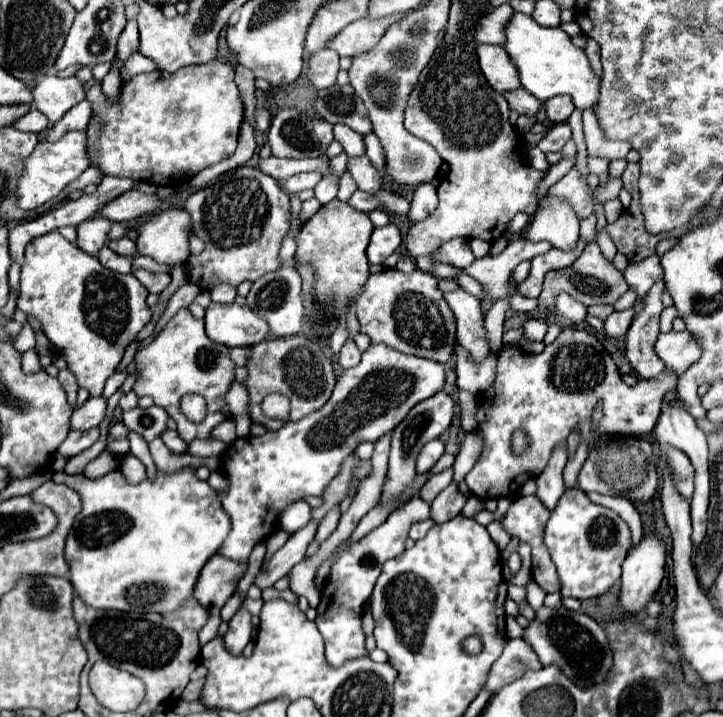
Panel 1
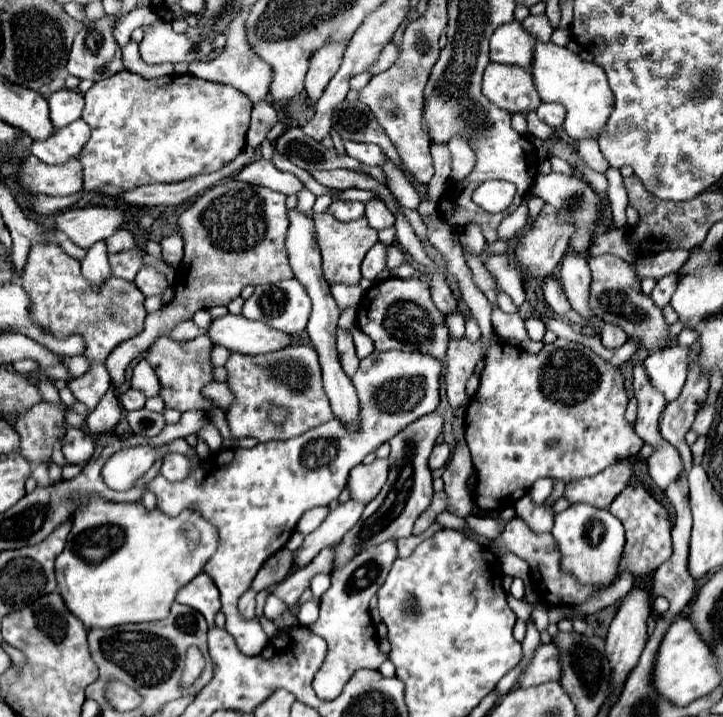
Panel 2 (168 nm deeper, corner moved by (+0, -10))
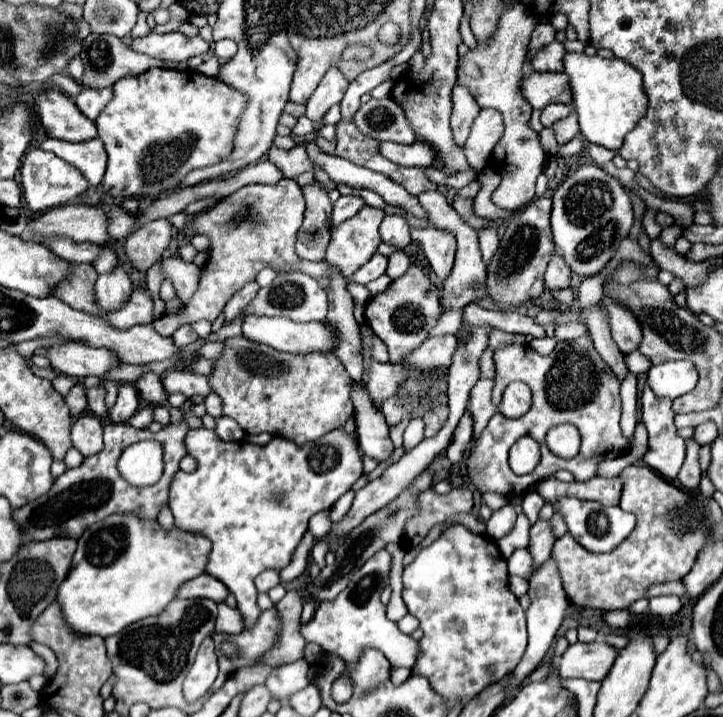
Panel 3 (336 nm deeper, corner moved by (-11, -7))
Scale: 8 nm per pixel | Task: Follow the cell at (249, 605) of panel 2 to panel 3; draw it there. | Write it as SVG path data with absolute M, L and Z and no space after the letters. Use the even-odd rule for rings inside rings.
M267 570L267 572L261 572L257 578L255 578L255 588L259 594L265 594L269 592L271 588L275 588L279 584L279 574L277 570Z

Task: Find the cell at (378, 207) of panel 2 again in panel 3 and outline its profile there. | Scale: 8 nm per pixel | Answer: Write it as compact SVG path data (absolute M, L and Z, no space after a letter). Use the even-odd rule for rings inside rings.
M387 214L381 222L379 232L381 232L383 242L387 242L387 244L393 244L399 248L405 248L407 244L411 244L409 224L407 224L405 216L401 216L401 214Z

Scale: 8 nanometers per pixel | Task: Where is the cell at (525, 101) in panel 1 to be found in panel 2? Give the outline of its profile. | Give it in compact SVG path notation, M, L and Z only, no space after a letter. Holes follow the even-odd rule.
M532 111L532 113L526 113L526 119L528 119L528 131L534 135L534 137L538 137L538 139L542 139L542 141L546 141L546 139L550 139L552 135L554 135L554 127L548 127L546 123L542 123L538 117L536 117L536 113Z

